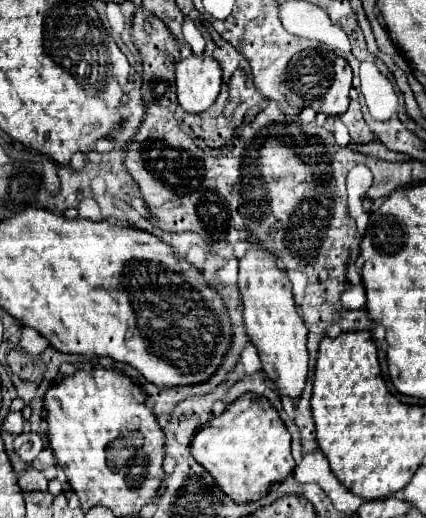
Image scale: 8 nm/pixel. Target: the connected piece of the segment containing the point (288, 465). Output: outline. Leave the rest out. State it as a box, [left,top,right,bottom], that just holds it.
[192,394,294,502]

